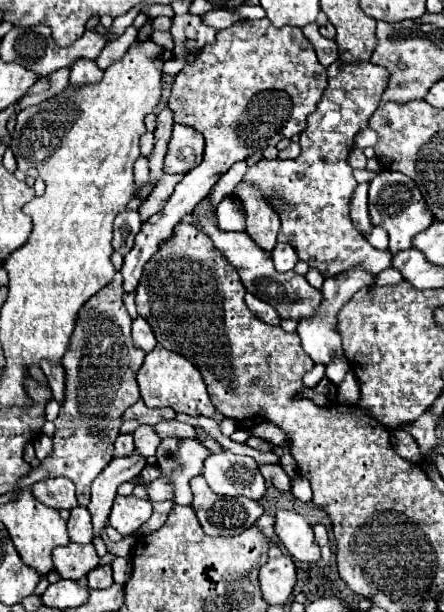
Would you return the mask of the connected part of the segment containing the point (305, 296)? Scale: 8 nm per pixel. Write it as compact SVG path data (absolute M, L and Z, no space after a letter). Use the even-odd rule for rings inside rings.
M201 218L197 224L207 232L207 236L213 240L215 248L219 248L223 252L223 256L235 266L235 270L239 272L245 288L251 294L255 294L259 300L271 304L277 310L277 314L279 314L281 320L289 320L291 318L295 322L301 322L303 318L313 316L315 310L321 306L323 292L317 290L317 288L313 288L305 280L305 276L301 276L301 274L297 274L293 270L289 270L289 272L277 272L275 266L271 264L269 254L263 248L259 248L249 238L247 232L223 232L215 224L211 224L207 218Z

